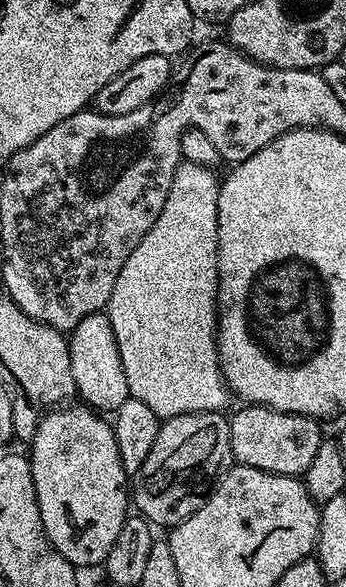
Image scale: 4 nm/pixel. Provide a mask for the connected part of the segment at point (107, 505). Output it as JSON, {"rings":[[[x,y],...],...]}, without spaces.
{"rings":[[[80,406],[50,410],[37,426],[31,441],[33,452],[27,455],[45,535],[77,569],[104,564],[131,507],[127,476],[110,420],[88,406]]]}

